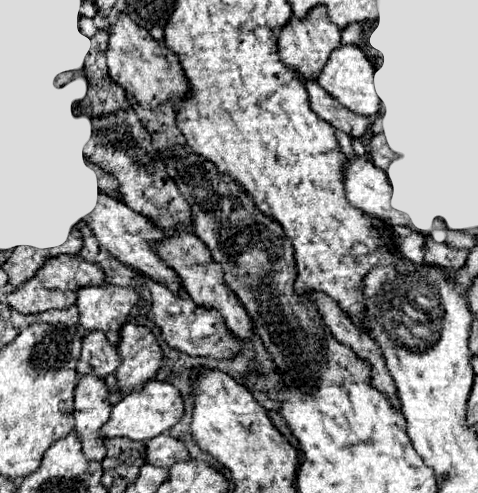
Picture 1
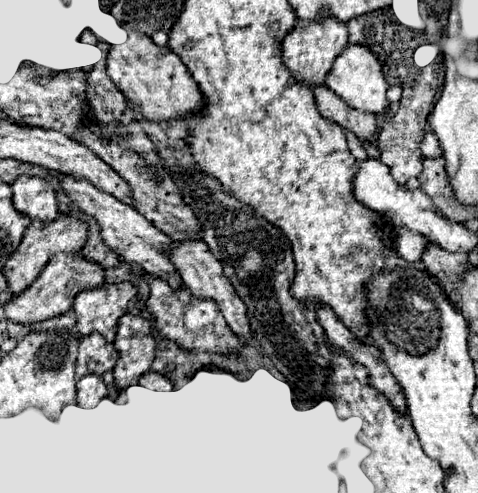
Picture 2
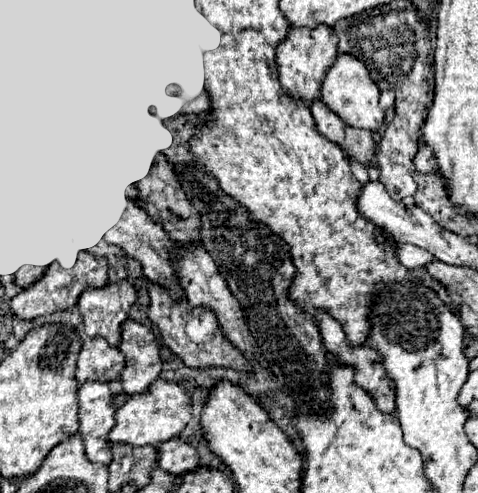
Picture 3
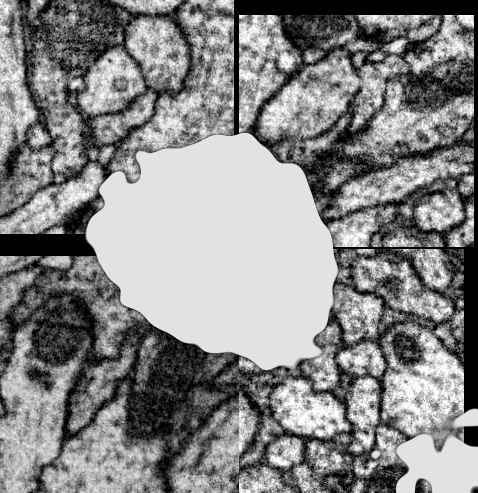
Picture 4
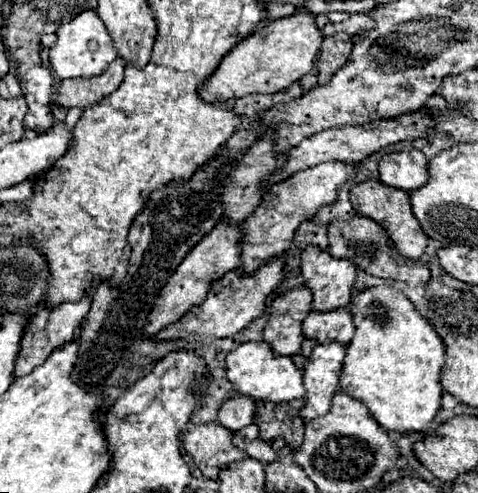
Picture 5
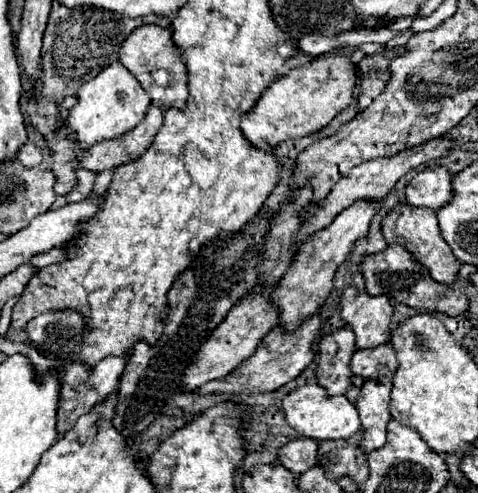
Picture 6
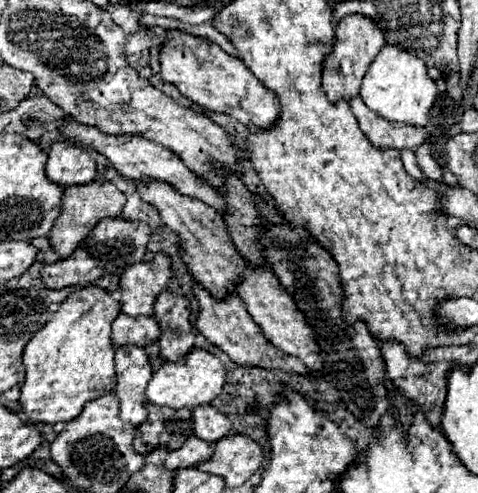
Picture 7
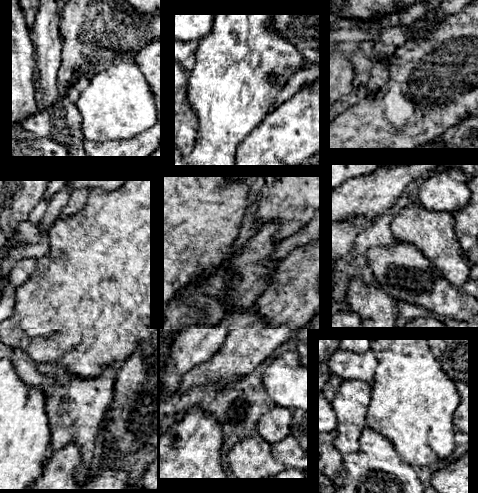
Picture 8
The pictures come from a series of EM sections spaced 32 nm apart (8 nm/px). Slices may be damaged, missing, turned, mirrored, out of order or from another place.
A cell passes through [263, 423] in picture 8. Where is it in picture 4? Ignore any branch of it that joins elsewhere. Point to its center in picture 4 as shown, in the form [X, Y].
[289, 450]

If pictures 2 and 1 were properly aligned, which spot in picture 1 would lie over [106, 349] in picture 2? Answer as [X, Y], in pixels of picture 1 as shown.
[113, 352]

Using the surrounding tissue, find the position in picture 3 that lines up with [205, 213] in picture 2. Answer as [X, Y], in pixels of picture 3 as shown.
[200, 206]

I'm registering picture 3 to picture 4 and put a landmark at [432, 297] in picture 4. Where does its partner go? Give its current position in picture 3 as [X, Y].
[34, 292]

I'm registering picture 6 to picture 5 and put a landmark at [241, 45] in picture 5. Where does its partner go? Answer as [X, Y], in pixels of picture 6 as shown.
[280, 81]

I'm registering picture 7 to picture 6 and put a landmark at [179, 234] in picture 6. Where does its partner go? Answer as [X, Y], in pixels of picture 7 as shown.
[335, 211]

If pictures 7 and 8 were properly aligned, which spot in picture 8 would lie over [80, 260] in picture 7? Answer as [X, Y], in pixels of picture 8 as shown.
[443, 291]

